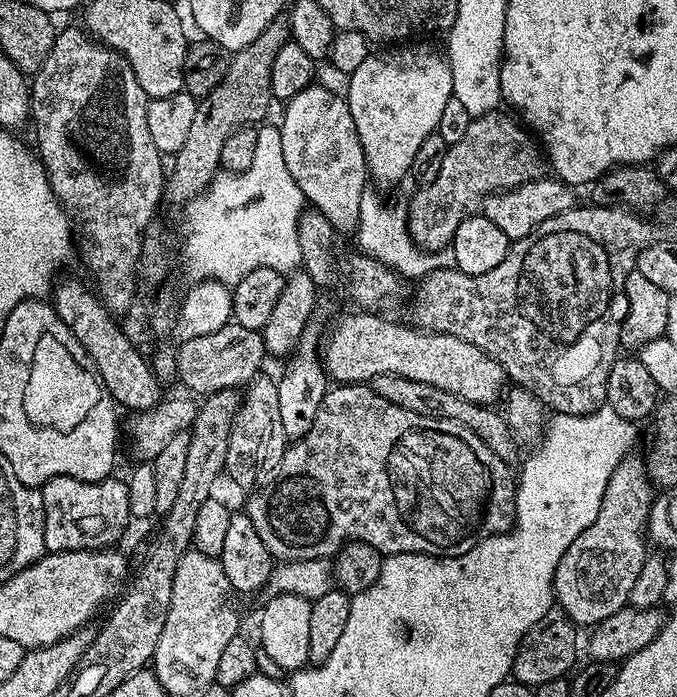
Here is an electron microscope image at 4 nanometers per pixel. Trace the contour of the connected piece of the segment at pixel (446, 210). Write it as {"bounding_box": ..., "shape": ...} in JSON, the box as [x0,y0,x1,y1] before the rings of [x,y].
{"bounding_box":[406,110,546,250],"shape":[[[497,110],[475,117],[466,135],[459,142],[448,145],[448,153],[439,167],[438,178],[415,189],[417,192],[406,207],[406,217],[408,232],[416,245],[427,250],[451,245],[458,226],[485,196],[541,179],[543,172],[540,171],[546,168],[541,145],[527,127],[502,113]]]}

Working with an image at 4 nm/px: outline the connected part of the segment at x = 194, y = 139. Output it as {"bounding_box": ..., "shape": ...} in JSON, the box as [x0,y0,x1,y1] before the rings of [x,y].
{"bounding_box":[166,18,288,206],"shape":[[[277,18],[258,34],[258,38],[254,38],[254,42],[250,42],[250,46],[231,53],[222,82],[218,82],[218,86],[214,86],[214,90],[210,90],[210,94],[197,103],[186,142],[182,150],[174,153],[173,160],[176,161],[170,164],[166,176],[166,196],[169,201],[172,199],[174,203],[184,206],[189,200],[196,199],[221,171],[220,155],[222,146],[226,146],[226,138],[230,138],[234,130],[259,125],[265,119],[263,116],[268,112],[268,104],[273,103],[270,66],[274,66],[278,50],[288,43],[287,19]]]}

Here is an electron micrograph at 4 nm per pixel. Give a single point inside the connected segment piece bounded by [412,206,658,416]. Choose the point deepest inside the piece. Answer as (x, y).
(551, 312)

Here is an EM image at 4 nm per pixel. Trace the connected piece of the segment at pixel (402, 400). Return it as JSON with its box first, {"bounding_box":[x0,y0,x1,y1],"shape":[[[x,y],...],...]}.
{"bounding_box":[370,374,518,465],"shape":[[[382,374],[376,376],[370,382],[370,386],[386,402],[394,402],[394,406],[402,406],[402,410],[414,410],[414,414],[422,414],[426,418],[438,418],[439,420],[449,420],[465,424],[502,462],[511,465],[516,456],[516,447],[518,441],[512,435],[512,429],[509,428],[507,420],[495,407],[486,404],[475,404],[466,402],[466,398],[458,398],[458,394],[450,394],[450,390],[438,390],[438,386],[430,386],[430,382],[414,382],[414,378],[402,378],[398,374]]]}

